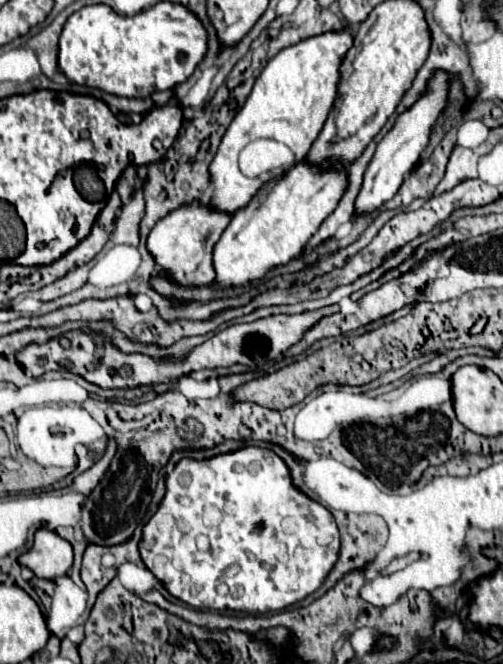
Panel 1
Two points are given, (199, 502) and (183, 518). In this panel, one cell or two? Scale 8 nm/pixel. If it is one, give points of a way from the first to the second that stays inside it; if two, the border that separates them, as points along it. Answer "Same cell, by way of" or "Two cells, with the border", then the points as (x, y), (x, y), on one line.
Same cell, by way of (190, 509)

